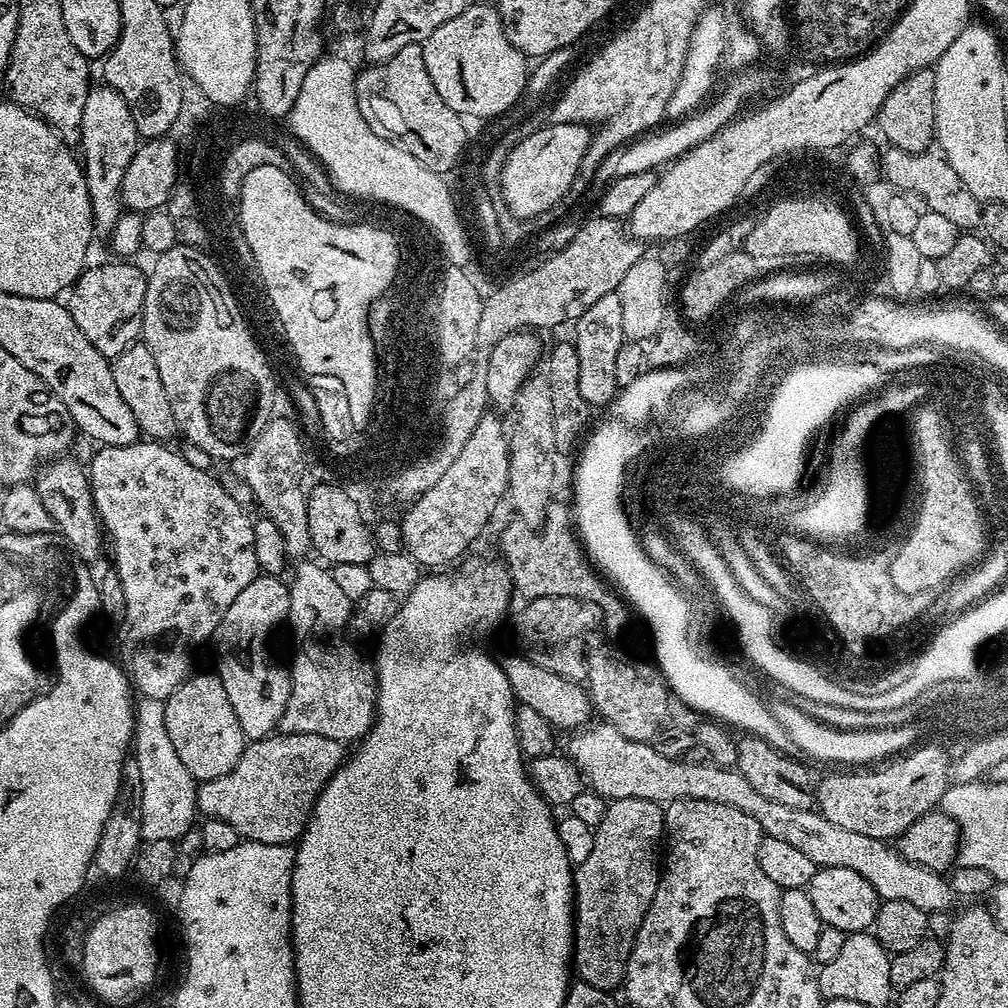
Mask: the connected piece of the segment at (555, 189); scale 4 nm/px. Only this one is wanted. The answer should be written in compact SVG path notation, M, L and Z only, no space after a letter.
M546 124L545 128L536 128L529 136L522 137L504 156L504 207L520 222L531 221L550 210L573 191L573 184L580 175L584 155L592 140L593 133L587 124Z

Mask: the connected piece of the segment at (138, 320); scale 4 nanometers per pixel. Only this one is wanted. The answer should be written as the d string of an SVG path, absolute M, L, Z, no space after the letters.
M132 262L116 263L120 264L93 263L85 267L66 296L66 307L74 322L78 322L78 330L90 338L94 350L109 358L122 354L122 350L141 339L148 285L145 269L135 268Z

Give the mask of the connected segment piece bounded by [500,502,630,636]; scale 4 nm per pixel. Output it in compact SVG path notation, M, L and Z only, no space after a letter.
M559 502L549 504L546 518L538 530L526 520L512 518L500 536L500 552L504 555L502 563L508 569L513 589L519 595L521 592L525 601L551 596L585 600L600 609L602 628L612 636L623 634L624 627L628 624L629 605L613 591L609 581L590 559L578 535L574 512L569 505L567 508Z

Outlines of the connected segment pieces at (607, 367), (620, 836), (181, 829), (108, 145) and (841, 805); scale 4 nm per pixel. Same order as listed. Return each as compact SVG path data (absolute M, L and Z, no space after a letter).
M619 291L599 298L598 302L574 321L574 328L576 328L574 343L578 350L578 387L582 398L586 398L586 402L593 409L600 408L603 404L611 405L618 395L614 376L617 355L625 343Z
M646 798L613 800L595 829L594 851L586 862L574 868L572 962L579 979L612 994L624 983L626 962L630 958L634 938L642 926L646 910L650 910L650 902L654 902L654 890L658 890L662 871L662 841L665 839L664 808Z
M141 697L134 708L132 754L138 762L142 779L142 826L141 836L145 843L150 841L179 841L189 831L198 816L196 806L198 782L175 753L174 742L166 729L165 704L160 699Z
M100 82L98 86L89 87L86 98L86 110L82 110L82 126L78 141L79 151L82 153L82 167L86 178L86 190L90 190L90 206L92 207L92 223L97 233L110 234L120 218L120 213L125 211L124 201L120 199L122 180L126 178L126 166L134 158L138 147L138 133L134 126L134 118L115 88L108 87Z
M936 744L920 747L897 755L891 762L880 766L885 768L877 772L840 770L842 772L837 776L828 776L821 784L819 781L814 788L814 800L820 815L834 822L834 826L843 826L875 840L888 842L891 836L892 839L900 837L913 822L939 805L950 783L949 754L947 756Z

